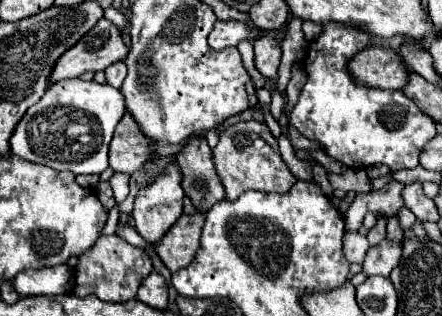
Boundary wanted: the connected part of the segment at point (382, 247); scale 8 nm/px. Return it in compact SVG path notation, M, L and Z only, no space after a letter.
M383 239L383 243L379 243L377 247L369 247L363 261L363 273L367 277L373 275L389 277L391 269L399 263L399 259L401 259L401 243Z

